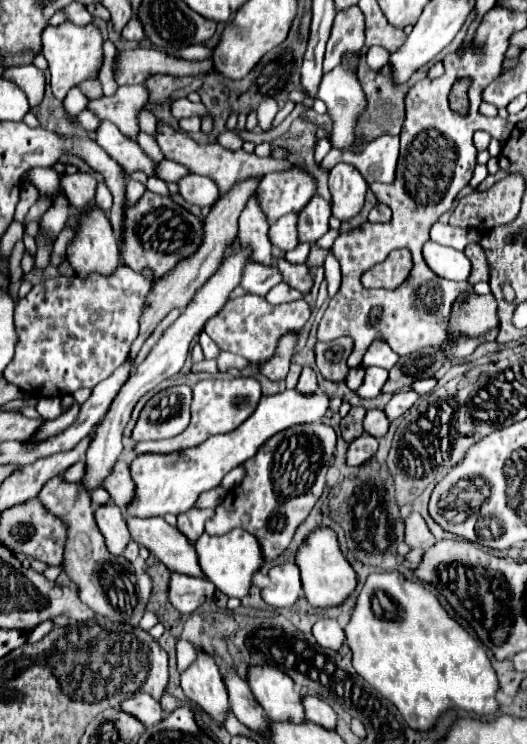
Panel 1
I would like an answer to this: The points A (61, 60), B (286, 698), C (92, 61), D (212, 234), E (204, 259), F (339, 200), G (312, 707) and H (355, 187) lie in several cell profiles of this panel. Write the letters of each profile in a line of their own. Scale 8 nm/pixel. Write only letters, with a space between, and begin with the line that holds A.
A C
B
D E
F H
G

